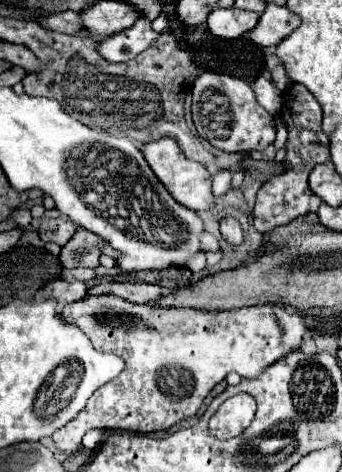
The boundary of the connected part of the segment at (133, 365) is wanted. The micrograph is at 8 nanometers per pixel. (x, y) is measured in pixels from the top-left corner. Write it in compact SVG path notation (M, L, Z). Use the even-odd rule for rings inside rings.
M113 295L93 297L73 301L63 307L61 317L65 323L81 327L81 331L91 339L93 347L101 353L117 353L125 361L125 369L101 389L97 389L87 407L69 421L65 427L53 433L53 441L61 451L75 451L81 447L81 439L89 429L121 429L133 433L153 433L165 431L193 417L203 397L225 379L227 373L237 371L241 377L257 377L265 367L281 359L283 355L299 349L303 339L303 317L299 313L287 313L279 305L255 305L231 311L197 311L197 309L161 309L157 305L137 305Z

